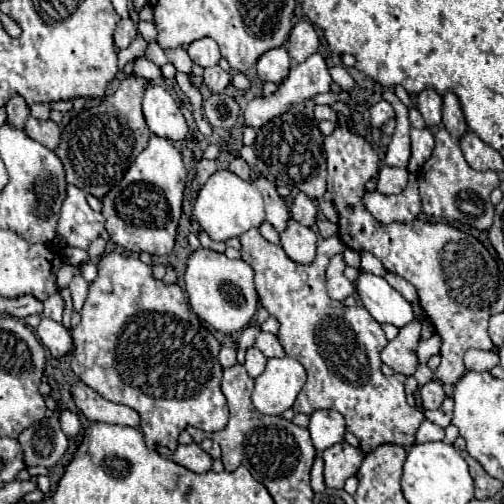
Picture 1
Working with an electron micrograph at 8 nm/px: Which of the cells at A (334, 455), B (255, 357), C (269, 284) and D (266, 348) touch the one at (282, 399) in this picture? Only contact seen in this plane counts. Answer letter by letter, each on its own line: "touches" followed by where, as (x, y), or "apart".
A: apart
B: touches (263, 370)
C: touches (305, 375)
D: touches (276, 357)

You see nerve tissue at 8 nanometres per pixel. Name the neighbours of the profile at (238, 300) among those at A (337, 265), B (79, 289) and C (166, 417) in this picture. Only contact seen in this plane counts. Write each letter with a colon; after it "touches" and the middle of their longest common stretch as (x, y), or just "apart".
A: apart
B: apart
C: touches (188, 300)

